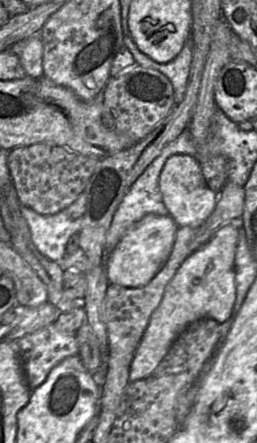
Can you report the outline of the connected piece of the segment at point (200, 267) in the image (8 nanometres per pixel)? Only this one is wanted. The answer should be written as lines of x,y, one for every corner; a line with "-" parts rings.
241,218
240,221
224,224
203,246
193,251
182,262
166,286
160,304
150,316
130,366
130,382
150,376
164,358
174,340
189,323
200,318
211,318
222,324
230,317
236,298
235,255
241,229

